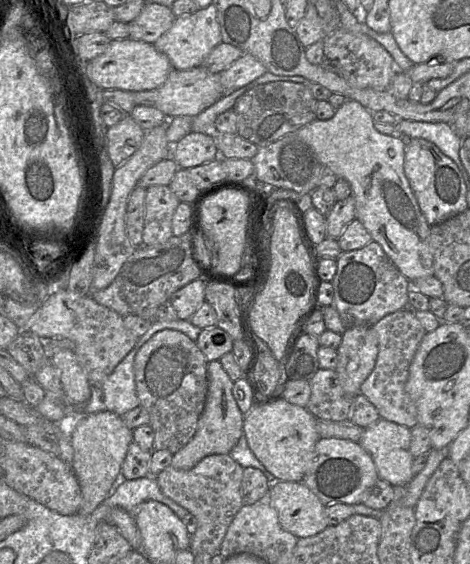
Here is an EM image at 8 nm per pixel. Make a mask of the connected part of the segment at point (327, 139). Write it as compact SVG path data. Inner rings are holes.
M345 99L328 120L315 119L296 130L296 135L313 151L316 159L327 166L337 178L344 178L351 187L355 200L355 217L370 233L398 268L413 283L419 278L434 275L433 256L430 251L430 225L422 214L404 173L405 144L407 137L393 137L379 133L373 126L372 113L359 102Z

